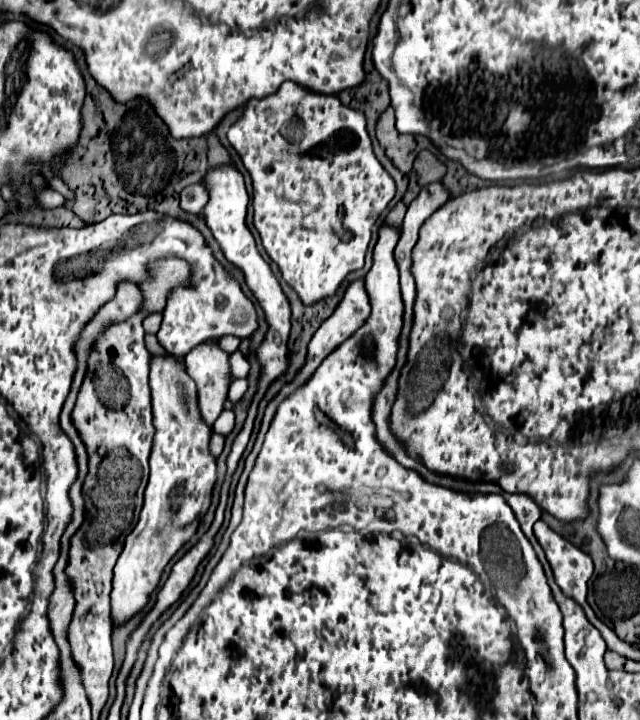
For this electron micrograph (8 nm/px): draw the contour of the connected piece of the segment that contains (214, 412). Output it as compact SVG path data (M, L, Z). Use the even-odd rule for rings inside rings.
M199 344L190 350L184 356L184 364L186 364L186 372L188 376L196 382L196 394L198 394L198 408L200 408L200 416L202 420L212 427L213 423L222 412L222 402L228 394L228 386L230 386L230 366L228 366L228 354L224 350L220 350L218 344Z

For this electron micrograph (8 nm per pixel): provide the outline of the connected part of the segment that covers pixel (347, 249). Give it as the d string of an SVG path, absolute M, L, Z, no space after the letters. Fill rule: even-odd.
M286 80L274 94L250 98L244 104L242 116L228 130L228 142L252 176L254 226L260 232L266 254L278 264L282 278L296 290L304 306L334 296L342 280L364 266L372 226L396 194L392 176L372 150L366 114L344 106L336 96L316 94Z

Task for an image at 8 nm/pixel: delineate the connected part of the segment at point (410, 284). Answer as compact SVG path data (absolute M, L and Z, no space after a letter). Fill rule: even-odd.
M436 182L436 184L428 184L422 188L422 192L412 200L408 212L406 212L406 218L404 218L404 224L402 224L402 234L400 234L400 240L398 240L398 246L394 250L394 258L398 262L398 268L400 268L400 288L402 288L402 300L404 300L404 332L406 336L410 336L412 332L412 324L414 324L414 300L416 300L416 282L414 282L414 276L412 276L412 248L416 246L416 240L418 240L418 230L420 226L440 208L448 202L448 190Z

